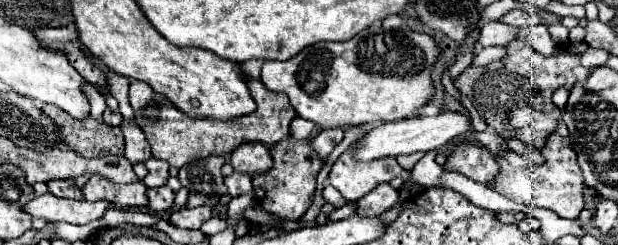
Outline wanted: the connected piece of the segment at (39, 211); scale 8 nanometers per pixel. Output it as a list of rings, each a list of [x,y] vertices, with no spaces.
[[[50,191],[34,197],[30,203],[24,205],[24,209],[32,217],[44,217],[46,221],[66,221],[74,225],[84,225],[90,221],[98,221],[104,217],[112,203],[108,201],[86,201],[86,199],[62,199],[52,195]]]

